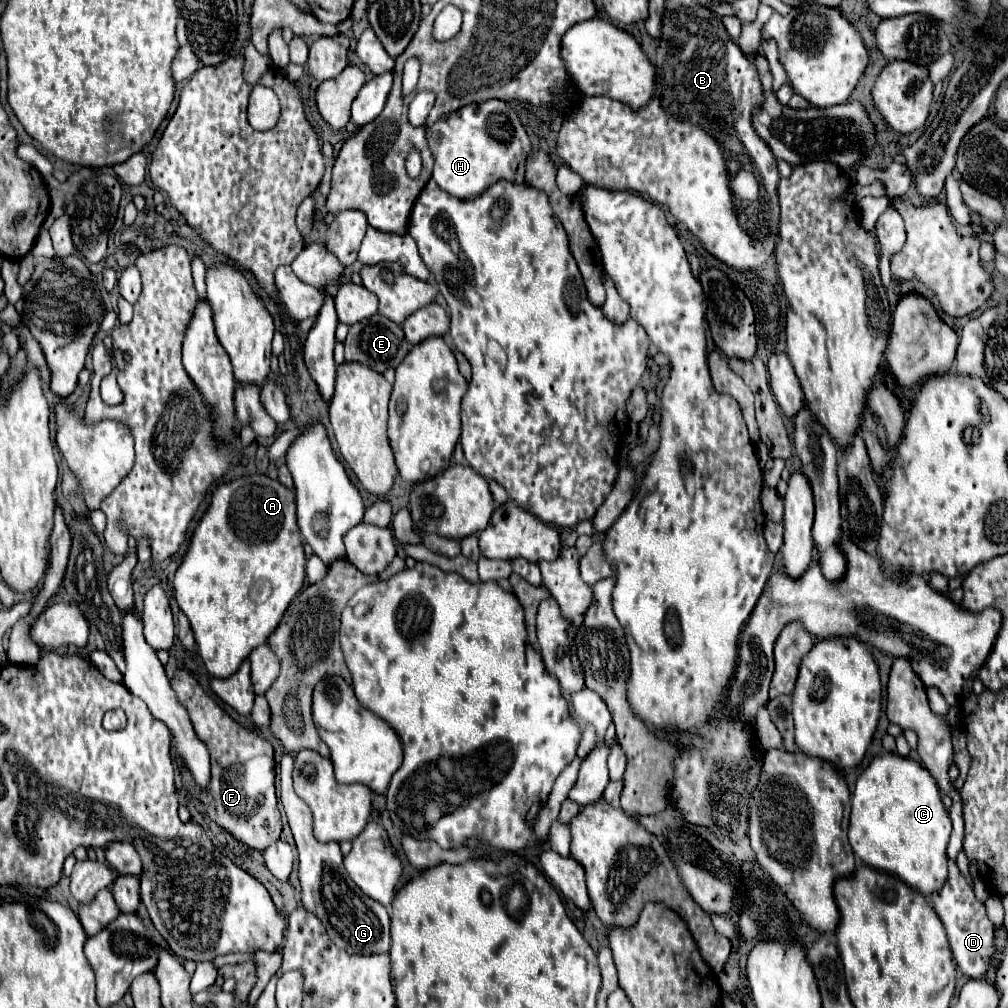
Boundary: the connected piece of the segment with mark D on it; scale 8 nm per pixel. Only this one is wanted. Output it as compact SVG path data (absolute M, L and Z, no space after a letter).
M948 860L948 878L944 886L930 896L930 902L946 926L946 934L958 968L970 978L980 978L988 970L990 958L994 956L994 924L988 918L984 902L974 896L954 860Z

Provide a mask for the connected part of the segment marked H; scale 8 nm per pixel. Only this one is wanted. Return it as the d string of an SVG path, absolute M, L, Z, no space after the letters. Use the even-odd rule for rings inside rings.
M486 100L468 104L426 128L426 140L434 156L436 184L456 198L476 198L498 180L524 182L524 162L530 152L528 134L516 114L506 114L502 100ZM504 126L512 126L512 134L504 134Z

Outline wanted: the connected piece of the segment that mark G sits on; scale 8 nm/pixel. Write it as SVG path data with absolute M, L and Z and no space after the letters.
M284 754L280 762L280 800L292 828L292 836L298 848L300 858L300 884L302 884L302 902L308 912L312 912L328 930L330 938L338 948L350 954L386 954L390 952L390 916L386 908L366 896L344 868L344 854L338 842L322 844L312 836L312 812L296 796L292 784L294 758Z

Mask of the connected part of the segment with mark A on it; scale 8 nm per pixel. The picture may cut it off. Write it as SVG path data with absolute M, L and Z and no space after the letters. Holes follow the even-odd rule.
M262 474L220 484L212 494L212 502L196 526L190 548L174 576L174 596L180 610L192 624L196 646L206 670L220 680L232 676L254 646L268 642L268 636L278 628L288 604L304 588L304 582L306 554L302 548L300 530L296 528L294 492L284 488L278 480ZM260 582L266 584L266 590L254 598L252 588Z

